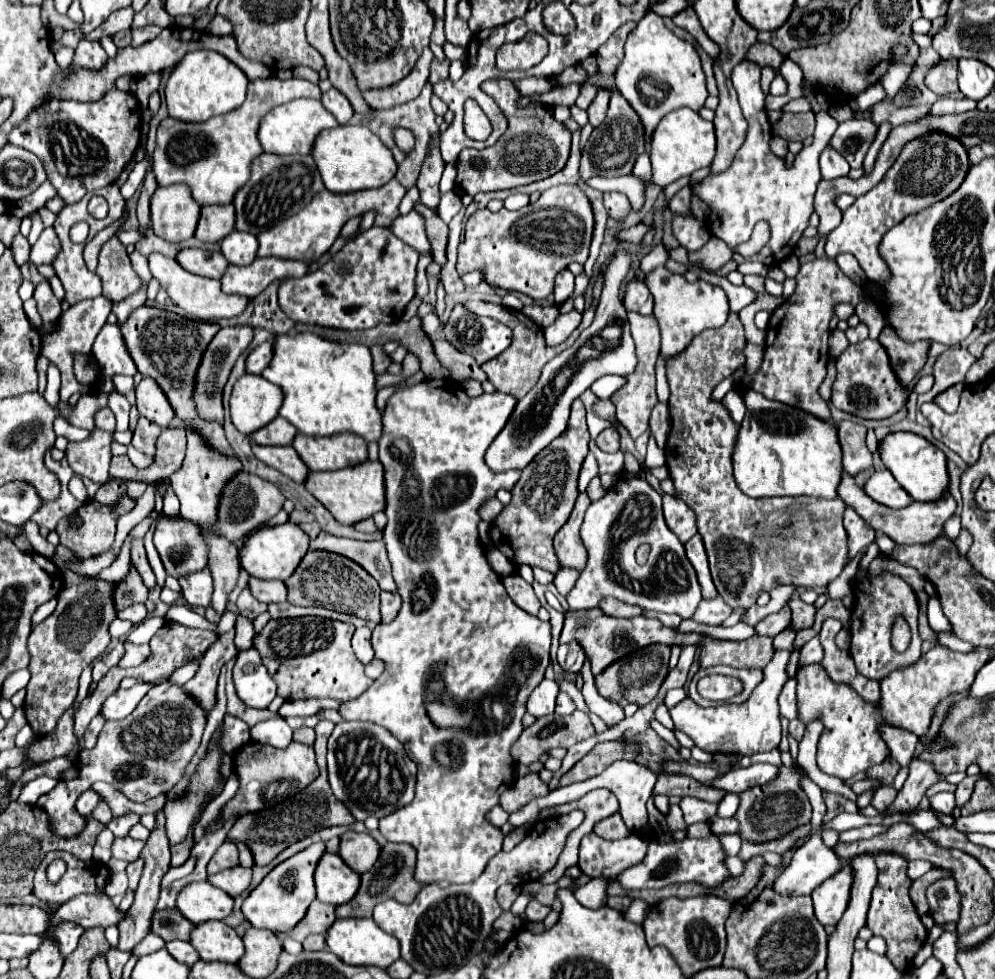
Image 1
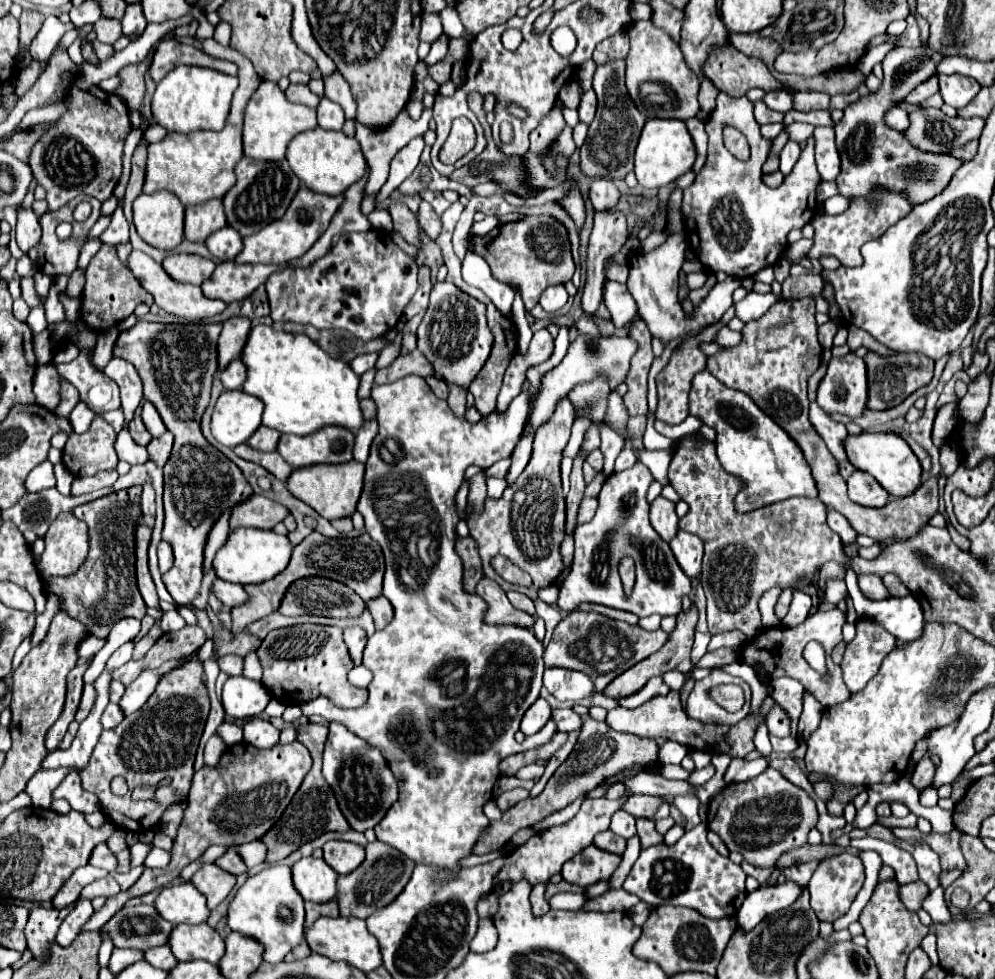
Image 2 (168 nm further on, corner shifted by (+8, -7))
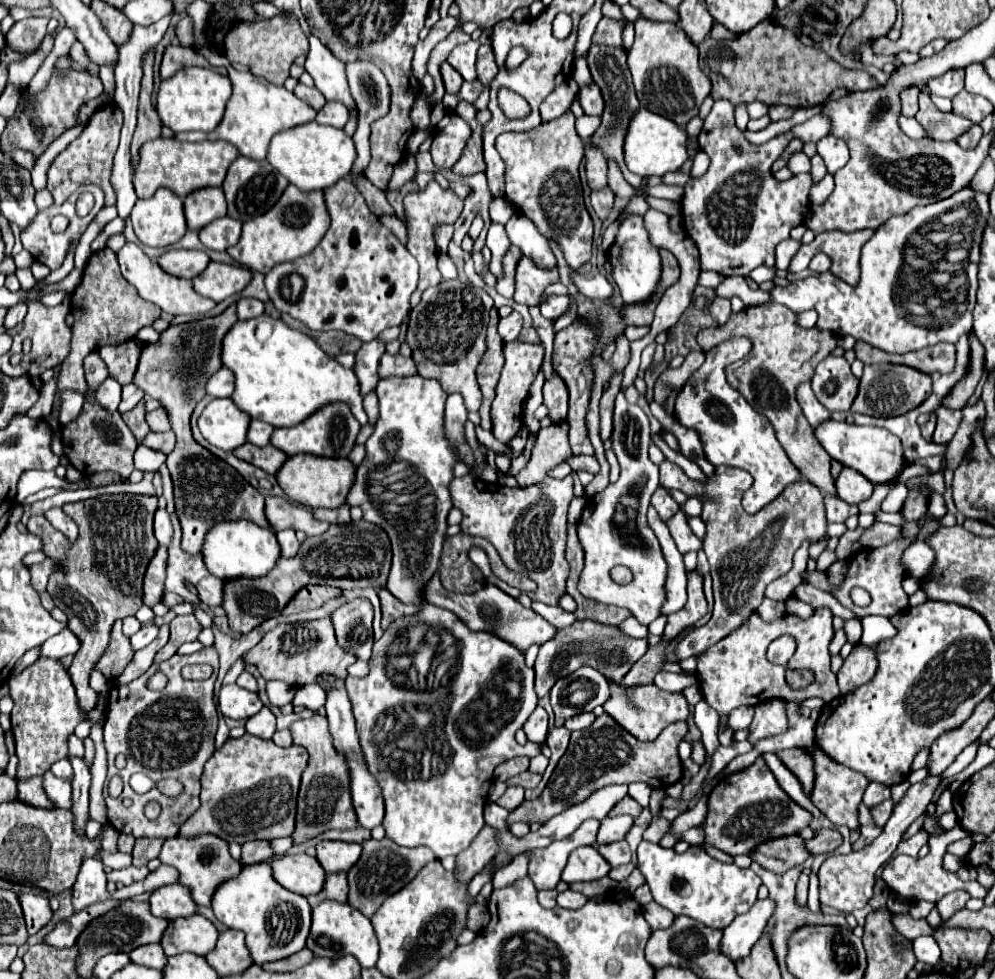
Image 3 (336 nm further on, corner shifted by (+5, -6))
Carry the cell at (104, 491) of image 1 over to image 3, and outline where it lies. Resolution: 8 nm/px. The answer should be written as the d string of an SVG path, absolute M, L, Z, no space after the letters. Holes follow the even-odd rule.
M131 493L67 503L63 505L63 511L79 525L79 539L75 543L53 541L53 537L43 539L43 553L61 559L65 565L65 571L49 577L47 591L55 605L69 617L67 627L81 641L81 649L69 667L81 713L89 713L97 703L99 695L89 687L89 675L95 669L95 661L103 655L103 649L107 649L107 641L111 641L111 625L117 619L135 615L143 605L143 575L157 549L157 539L153 535L155 509L155 495ZM81 597L89 605L81 605Z

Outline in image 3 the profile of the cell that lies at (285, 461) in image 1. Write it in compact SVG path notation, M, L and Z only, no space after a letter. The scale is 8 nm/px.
M243 443L241 447L233 449L233 453L237 457L241 457L243 461L253 463L255 467L263 469L267 475L277 475L277 471L287 461L287 455L283 451L279 451L277 447L273 447L273 445L257 447L257 445L251 445L251 443Z

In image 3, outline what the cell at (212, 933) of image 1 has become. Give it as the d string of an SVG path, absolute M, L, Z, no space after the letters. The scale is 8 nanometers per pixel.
M191 915L181 917L169 923L161 947L165 955L179 955L179 953L195 953L195 955L207 955L217 945L217 929L215 925L205 919L203 915Z

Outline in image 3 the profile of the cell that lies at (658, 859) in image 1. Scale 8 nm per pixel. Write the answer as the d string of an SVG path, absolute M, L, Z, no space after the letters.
M643 841L637 855L637 867L651 889L653 901L675 915L687 915L709 927L725 929L737 915L747 913L757 899L761 879L751 869L741 869L735 863L721 863L703 847L689 847L685 853L677 853L675 849Z

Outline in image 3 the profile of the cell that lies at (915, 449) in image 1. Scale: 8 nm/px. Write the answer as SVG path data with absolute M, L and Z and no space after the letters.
M827 421L815 429L815 437L827 449L827 453L841 461L845 467L851 467L865 475L871 483L889 483L901 477L903 469L907 467L907 459L903 455L903 443L899 437L889 433L887 429L879 427L859 427L859 425L849 425L849 423L837 423L837 421Z

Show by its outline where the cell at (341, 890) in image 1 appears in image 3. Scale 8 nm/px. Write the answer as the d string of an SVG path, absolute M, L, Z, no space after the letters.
M305 853L283 855L271 863L275 879L289 891L299 893L303 897L321 893L325 885L325 869L319 865L317 857L309 857Z

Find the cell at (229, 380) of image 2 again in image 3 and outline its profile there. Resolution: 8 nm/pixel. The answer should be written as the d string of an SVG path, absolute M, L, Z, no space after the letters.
M221 367L215 375L207 381L207 393L213 397L231 397L235 385L233 385L233 373L225 367Z

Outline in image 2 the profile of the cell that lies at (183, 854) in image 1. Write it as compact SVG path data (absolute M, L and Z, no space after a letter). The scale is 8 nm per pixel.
M152 848L150 854L146 856L144 866L146 868L166 868L170 864L172 854L168 850L160 850L160 848Z

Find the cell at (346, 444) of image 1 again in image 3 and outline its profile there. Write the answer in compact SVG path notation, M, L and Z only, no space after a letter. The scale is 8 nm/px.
M333 403L327 405L323 409L319 409L317 413L313 413L307 421L303 421L303 425L297 427L279 427L273 431L271 435L271 443L281 449L283 453L297 455L297 453L311 453L311 455L319 455L319 457L347 457L349 451L355 447L355 439L359 433L359 423L355 417L351 417L351 411L347 409L347 405L343 403Z

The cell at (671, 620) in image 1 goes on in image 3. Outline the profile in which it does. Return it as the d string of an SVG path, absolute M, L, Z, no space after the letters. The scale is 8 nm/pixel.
M635 617L625 619L625 621L619 625L619 629L621 629L623 633L631 635L631 637L647 637L647 635L649 635L649 627L647 627L647 625L641 625L639 621L635 621Z

